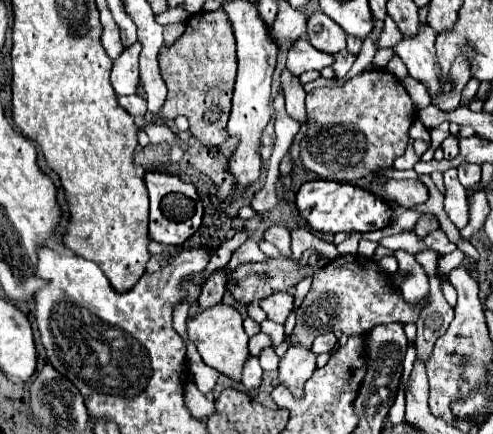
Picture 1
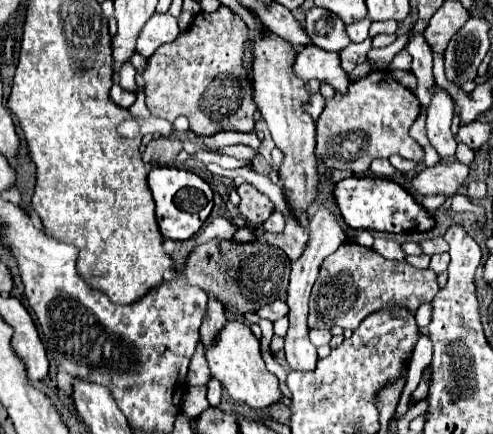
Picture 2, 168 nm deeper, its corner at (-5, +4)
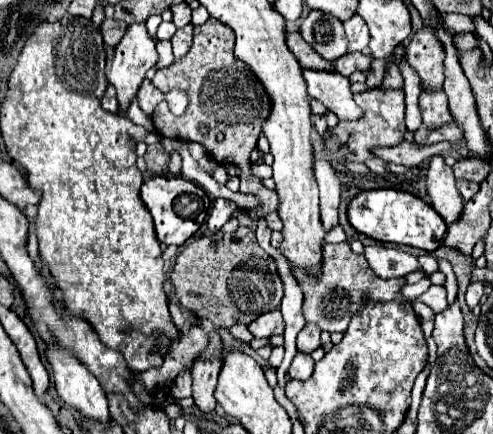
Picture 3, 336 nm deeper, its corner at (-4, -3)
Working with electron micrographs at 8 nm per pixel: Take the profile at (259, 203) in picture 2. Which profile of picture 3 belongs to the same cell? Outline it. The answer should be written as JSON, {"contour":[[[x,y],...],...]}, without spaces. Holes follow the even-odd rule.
{"contour":[[[209,18],[205,24],[195,26],[191,50],[183,58],[173,60],[171,66],[157,70],[153,78],[153,86],[157,90],[163,90],[163,92],[173,88],[187,90],[189,108],[183,116],[173,116],[167,108],[167,102],[163,100],[161,104],[157,104],[153,112],[153,124],[159,136],[203,144],[207,154],[219,164],[239,162],[239,168],[243,170],[239,192],[253,192],[255,196],[259,196],[263,202],[259,214],[269,214],[277,210],[279,196],[275,190],[267,190],[261,178],[251,176],[249,156],[257,146],[257,138],[269,116],[271,98],[267,96],[263,84],[257,80],[257,76],[251,70],[223,70],[223,68],[231,68],[237,62],[237,58],[233,56],[233,44],[235,44],[235,34],[225,24],[219,24],[219,20]],[[199,124],[207,124],[209,134],[205,136],[199,134]],[[219,134],[223,134],[221,142],[217,140]]]}

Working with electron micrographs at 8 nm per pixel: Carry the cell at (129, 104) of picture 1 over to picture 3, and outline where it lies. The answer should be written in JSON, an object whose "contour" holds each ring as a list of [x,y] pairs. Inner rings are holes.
{"contour":[[[109,84],[105,94],[103,94],[103,100],[101,100],[101,106],[107,110],[107,112],[119,112],[117,108],[117,96],[115,96],[115,88]]]}

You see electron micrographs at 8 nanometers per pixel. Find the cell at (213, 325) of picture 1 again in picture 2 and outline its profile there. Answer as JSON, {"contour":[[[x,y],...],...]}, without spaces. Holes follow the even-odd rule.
{"contour":[[[228,321],[216,339],[216,345],[206,351],[206,361],[210,365],[212,377],[216,377],[234,401],[242,401],[254,409],[264,409],[280,401],[282,393],[276,375],[272,375],[262,359],[260,341],[252,335],[250,327],[240,321]]]}

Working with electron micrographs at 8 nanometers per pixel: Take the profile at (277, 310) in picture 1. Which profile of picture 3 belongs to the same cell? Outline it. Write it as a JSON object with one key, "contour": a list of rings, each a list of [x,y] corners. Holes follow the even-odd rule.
{"contour":[[[273,310],[267,314],[261,314],[257,320],[253,320],[249,326],[249,332],[255,338],[269,338],[273,334],[283,334],[285,330],[285,322],[281,316],[281,310]]]}

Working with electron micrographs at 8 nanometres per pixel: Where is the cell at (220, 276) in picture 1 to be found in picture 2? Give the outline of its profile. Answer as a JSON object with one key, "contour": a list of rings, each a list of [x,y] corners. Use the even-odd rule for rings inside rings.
{"contour":[[[210,297],[206,315],[204,315],[204,321],[202,321],[202,327],[200,327],[200,337],[202,337],[204,347],[208,347],[210,341],[212,341],[212,339],[218,335],[218,331],[224,327],[224,323],[226,323],[224,311],[226,311],[224,305],[220,305],[220,301],[216,301],[216,297]]]}

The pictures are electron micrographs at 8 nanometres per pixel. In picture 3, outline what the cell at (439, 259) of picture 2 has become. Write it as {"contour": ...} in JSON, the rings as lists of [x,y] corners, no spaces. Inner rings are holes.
{"contour":[[[421,278],[421,280],[419,280],[417,284],[413,284],[413,286],[403,286],[403,288],[401,288],[401,294],[403,294],[405,300],[413,302],[413,300],[417,300],[429,286],[431,286],[429,278]]]}

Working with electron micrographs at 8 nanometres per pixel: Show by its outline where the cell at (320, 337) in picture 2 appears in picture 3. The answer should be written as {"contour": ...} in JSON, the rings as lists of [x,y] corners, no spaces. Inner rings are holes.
{"contour":[[[307,322],[305,328],[303,328],[303,330],[299,332],[299,336],[297,336],[297,350],[299,350],[299,352],[313,352],[315,348],[319,348],[319,346],[321,346],[319,334],[321,334],[319,326]]]}

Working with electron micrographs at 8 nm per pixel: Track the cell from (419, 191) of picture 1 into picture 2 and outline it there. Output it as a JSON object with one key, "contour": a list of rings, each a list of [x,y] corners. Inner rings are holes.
{"contour":[[[438,163],[430,169],[420,171],[412,179],[412,187],[418,197],[428,197],[428,195],[454,195],[458,187],[466,181],[468,177],[468,167],[464,163],[454,163],[454,165],[444,165]]]}

